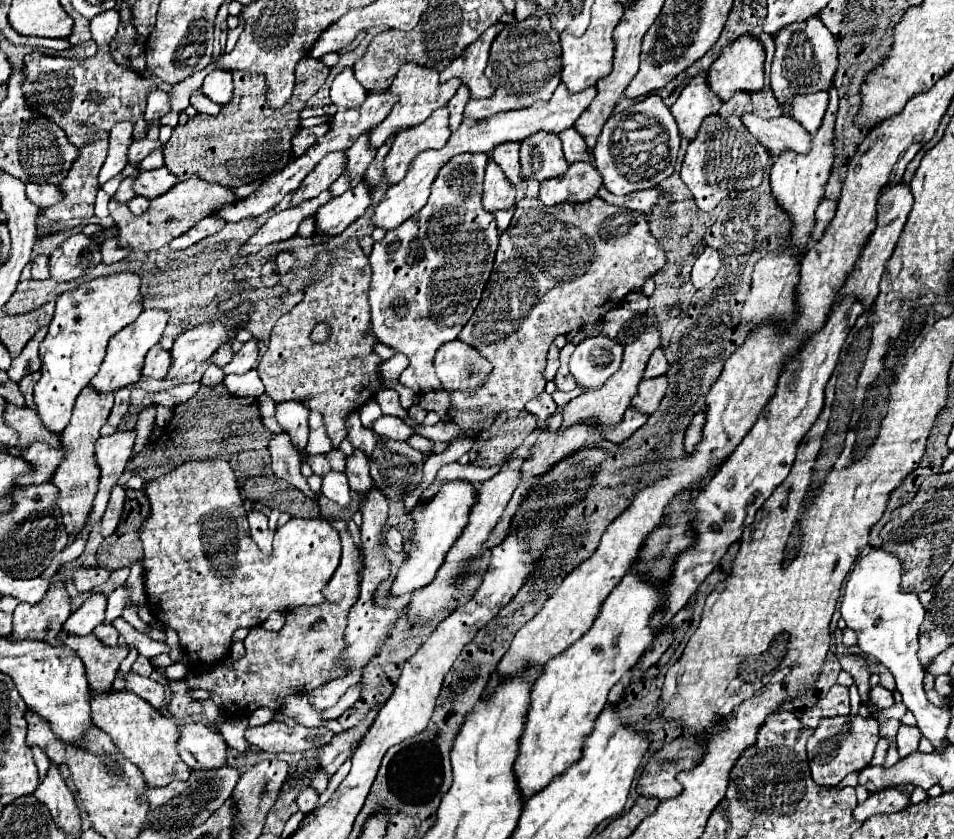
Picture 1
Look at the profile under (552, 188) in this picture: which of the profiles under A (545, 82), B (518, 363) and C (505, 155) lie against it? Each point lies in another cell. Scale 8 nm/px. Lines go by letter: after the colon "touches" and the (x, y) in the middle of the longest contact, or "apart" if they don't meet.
A: apart
B: touches (564, 202)
C: apart

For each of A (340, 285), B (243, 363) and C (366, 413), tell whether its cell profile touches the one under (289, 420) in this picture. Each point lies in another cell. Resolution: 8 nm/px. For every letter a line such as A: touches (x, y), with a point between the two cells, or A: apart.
A: touches (297, 402)
B: apart
C: apart

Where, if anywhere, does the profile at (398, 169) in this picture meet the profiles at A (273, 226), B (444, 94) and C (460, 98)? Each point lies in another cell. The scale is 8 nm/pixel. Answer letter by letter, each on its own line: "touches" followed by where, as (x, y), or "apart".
A: apart
B: touches (419, 124)
C: touches (448, 118)

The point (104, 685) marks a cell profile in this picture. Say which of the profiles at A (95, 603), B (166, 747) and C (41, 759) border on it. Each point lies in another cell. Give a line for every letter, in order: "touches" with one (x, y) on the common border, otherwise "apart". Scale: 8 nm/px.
A: touches (76, 634)
B: touches (101, 693)
C: apart

